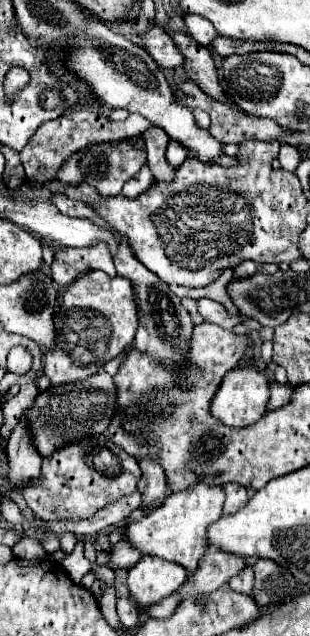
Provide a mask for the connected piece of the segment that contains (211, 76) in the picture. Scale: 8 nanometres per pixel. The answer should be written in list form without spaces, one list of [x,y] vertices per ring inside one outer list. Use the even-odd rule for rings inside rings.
[[[169,32],[171,36],[175,36],[177,46],[181,48],[183,56],[185,56],[185,72],[187,76],[211,98],[215,98],[217,102],[231,102],[227,92],[223,90],[219,76],[217,76],[217,68],[215,62],[211,58],[209,48],[193,42],[193,38],[189,38],[187,34],[181,32]]]

